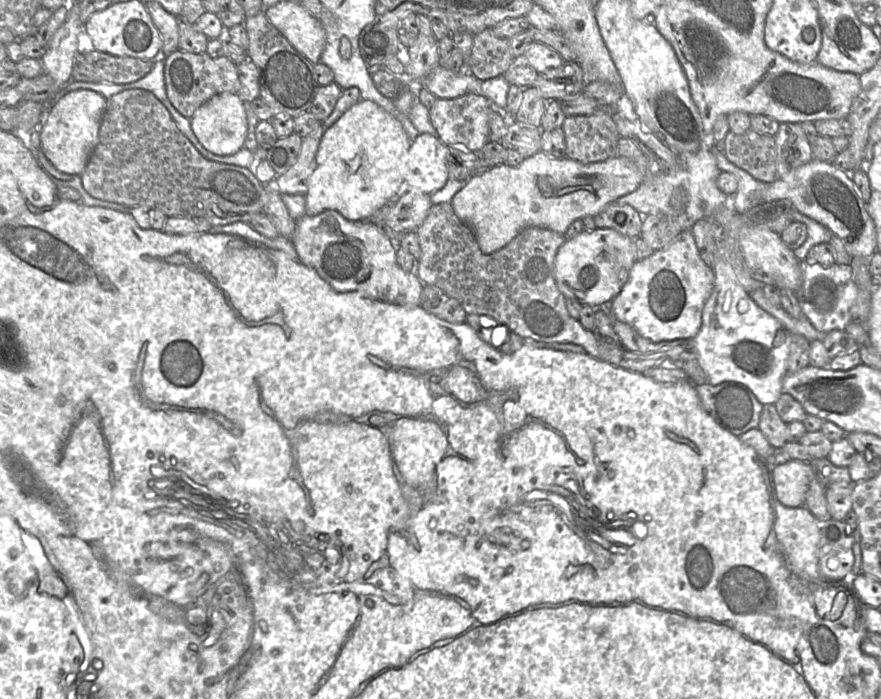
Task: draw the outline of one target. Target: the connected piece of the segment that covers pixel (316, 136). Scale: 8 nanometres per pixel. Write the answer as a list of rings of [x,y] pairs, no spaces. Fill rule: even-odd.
[[[321,124],[319,128],[303,138],[295,163],[274,179],[274,187],[281,194],[306,195],[309,178],[316,169],[316,155],[325,129]]]

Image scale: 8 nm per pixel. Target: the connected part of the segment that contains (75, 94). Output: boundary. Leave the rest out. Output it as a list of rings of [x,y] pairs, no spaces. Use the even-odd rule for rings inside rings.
[[[88,89],[71,91],[55,102],[38,131],[41,150],[60,172],[81,175],[99,141],[99,129],[107,98]]]

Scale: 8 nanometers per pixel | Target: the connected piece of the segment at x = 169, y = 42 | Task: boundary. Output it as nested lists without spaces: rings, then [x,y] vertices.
[[[148,1],[145,3],[145,6],[152,18],[154,25],[156,26],[162,42],[162,50],[165,53],[165,56],[170,55],[171,53],[180,50],[178,47],[179,44],[179,31],[178,31],[178,22],[179,17],[174,16],[167,12],[160,3],[156,1]]]

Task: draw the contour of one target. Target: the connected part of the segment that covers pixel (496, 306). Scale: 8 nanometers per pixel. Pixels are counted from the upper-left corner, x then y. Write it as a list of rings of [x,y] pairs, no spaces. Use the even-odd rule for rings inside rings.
[[[447,203],[433,205],[424,223],[415,231],[421,249],[421,257],[416,263],[416,275],[424,285],[438,287],[448,296],[456,299],[467,314],[488,315],[523,338],[547,343],[579,345],[588,355],[629,371],[643,373],[655,367],[676,367],[687,374],[688,380],[693,385],[707,383],[707,376],[694,351],[633,352],[624,348],[620,343],[607,341],[594,331],[585,329],[577,319],[569,315],[566,297],[559,291],[554,277],[555,257],[561,245],[566,241],[564,234],[542,227],[529,227],[522,230],[503,248],[491,254],[484,254],[471,228],[457,217],[452,206]]]

